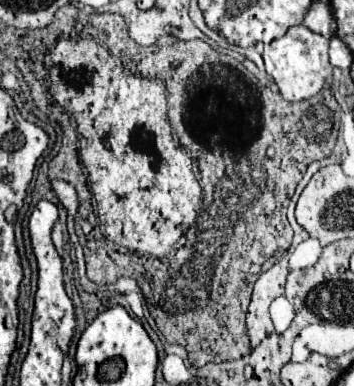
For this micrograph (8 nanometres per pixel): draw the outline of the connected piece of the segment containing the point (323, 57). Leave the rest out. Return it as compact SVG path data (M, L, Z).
M305 25L291 27L283 37L271 41L265 47L263 61L265 61L267 75L273 77L273 81L277 83L285 101L293 103L293 101L311 99L313 95L317 95L323 89L327 77L333 73L327 51L329 51L329 39L307 29Z

